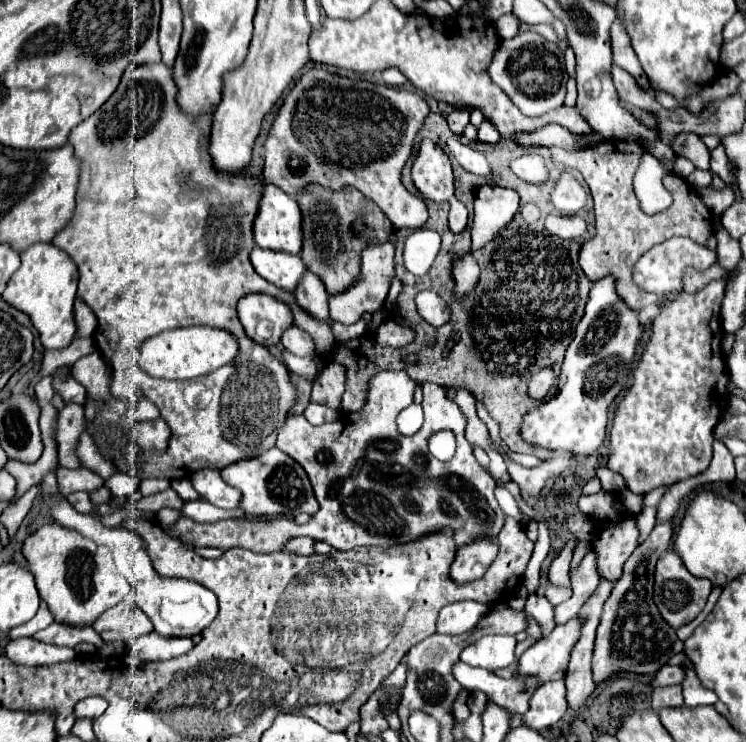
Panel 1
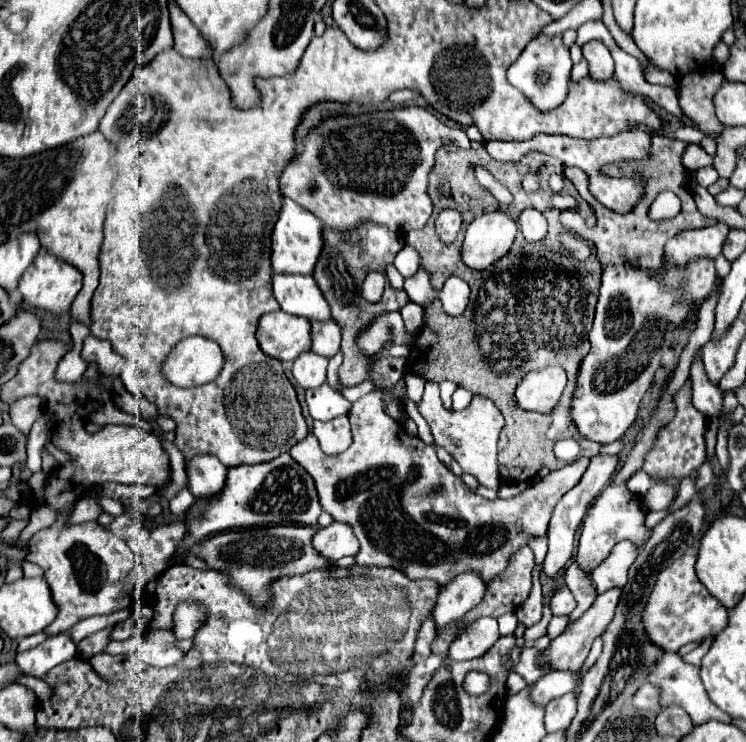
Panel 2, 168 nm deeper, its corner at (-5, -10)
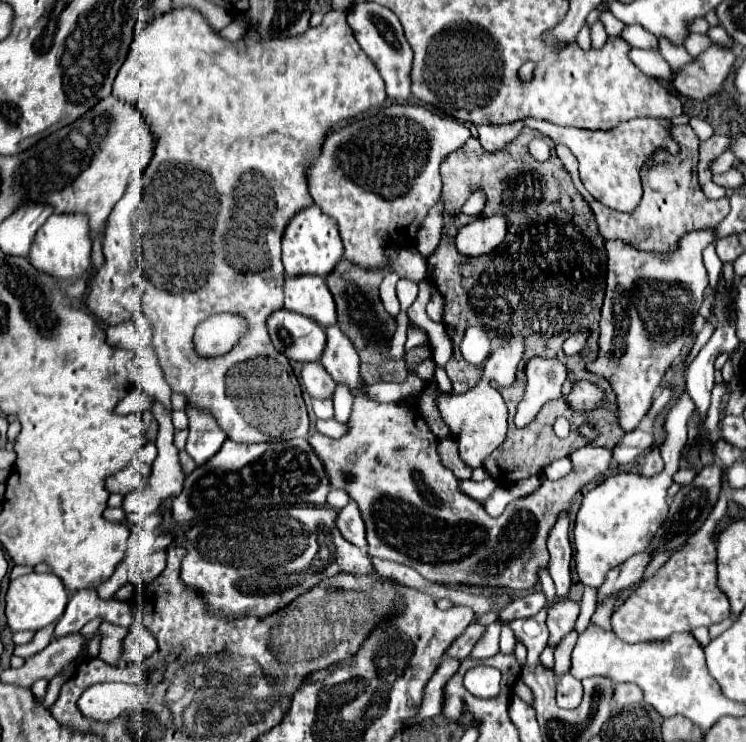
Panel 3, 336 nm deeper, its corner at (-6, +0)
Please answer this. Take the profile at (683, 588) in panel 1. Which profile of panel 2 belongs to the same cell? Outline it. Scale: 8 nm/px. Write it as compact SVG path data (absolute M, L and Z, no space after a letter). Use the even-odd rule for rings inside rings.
M681 556L673 564L669 564L657 578L653 594L649 598L649 606L645 608L645 628L649 630L649 638L663 646L667 652L677 652L683 644L697 642L705 636L715 636L719 630L727 626L727 608L709 594L697 582L695 574L695 556Z

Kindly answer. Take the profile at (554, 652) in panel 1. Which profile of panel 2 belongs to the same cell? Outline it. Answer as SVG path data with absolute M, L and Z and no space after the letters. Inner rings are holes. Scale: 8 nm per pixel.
M611 588L611 590L607 590L605 594L601 594L601 596L593 602L593 606L591 606L577 622L571 622L571 624L565 628L565 632L561 632L557 638L551 640L551 644L537 656L537 664L539 664L541 668L551 668L551 666L553 666L553 670L571 670L571 672L577 672L577 670L583 666L583 662L585 662L585 658L587 658L587 654L589 654L589 650L591 650L593 640L595 640L597 636L601 636L601 634L605 632L607 624L613 620L615 606L617 606L617 602L619 602L619 594L621 594L619 588Z

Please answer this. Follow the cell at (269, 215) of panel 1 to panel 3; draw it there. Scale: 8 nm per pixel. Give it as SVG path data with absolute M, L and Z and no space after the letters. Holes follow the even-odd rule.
M316 204L310 208L304 208L298 212L282 238L282 262L286 268L286 276L302 276L302 274L316 274L322 278L328 278L328 274L336 268L336 264L342 260L342 240L338 234L336 220L326 216Z

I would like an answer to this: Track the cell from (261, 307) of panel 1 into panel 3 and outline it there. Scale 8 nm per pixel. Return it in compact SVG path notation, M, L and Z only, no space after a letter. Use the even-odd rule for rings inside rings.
M290 310L274 312L274 316L270 316L270 320L268 320L268 332L270 332L272 344L274 344L274 348L278 348L278 352L282 352L286 358L302 362L302 364L318 362L326 348L324 328L320 324L314 324L314 320L310 320L308 316L298 316L296 312L290 312Z

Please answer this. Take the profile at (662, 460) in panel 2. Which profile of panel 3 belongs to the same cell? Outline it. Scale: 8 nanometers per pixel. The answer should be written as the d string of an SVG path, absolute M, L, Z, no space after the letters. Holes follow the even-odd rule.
M652 450L644 456L644 464L642 464L642 474L644 476L656 476L660 474L664 467L664 462L662 460L660 452L658 450Z

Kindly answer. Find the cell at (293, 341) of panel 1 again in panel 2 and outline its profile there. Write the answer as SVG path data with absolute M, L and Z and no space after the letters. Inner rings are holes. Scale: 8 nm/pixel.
M311 350L299 354L297 362L293 362L293 376L305 390L321 386L325 382L325 370L327 370L327 358L313 354Z

